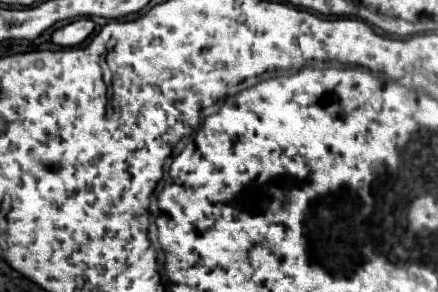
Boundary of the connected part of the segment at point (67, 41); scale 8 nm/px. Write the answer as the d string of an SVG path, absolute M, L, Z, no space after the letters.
M88 18L74 20L52 34L52 42L58 46L78 46L82 44L94 30L94 22Z

